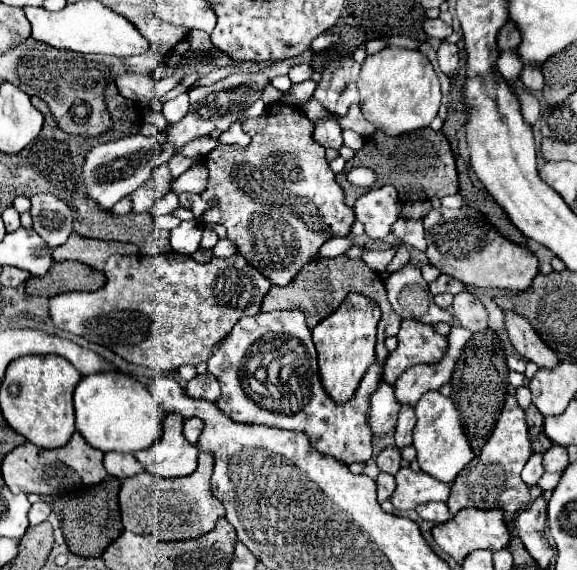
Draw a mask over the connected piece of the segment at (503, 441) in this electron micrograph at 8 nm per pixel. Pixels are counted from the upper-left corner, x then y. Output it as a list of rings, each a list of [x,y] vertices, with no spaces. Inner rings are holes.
[[[513,395],[505,397],[501,415],[489,435],[489,441],[481,449],[481,453],[459,473],[451,487],[451,497],[447,501],[451,515],[465,507],[475,509],[503,509],[505,515],[515,515],[523,511],[529,503],[529,487],[521,479],[521,469],[531,457],[531,441],[525,423],[525,411],[519,407]]]

